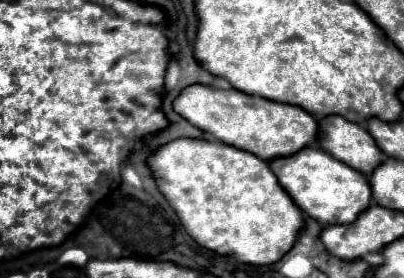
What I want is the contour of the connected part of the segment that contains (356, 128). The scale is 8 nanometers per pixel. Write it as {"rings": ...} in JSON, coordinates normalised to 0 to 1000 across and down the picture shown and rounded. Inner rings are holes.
{"rings":[[[839,417],[790,439],[790,518],[804,547],[903,633],[923,626],[923,612],[948,590],[948,547],[908,460]]]}

